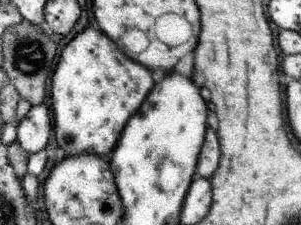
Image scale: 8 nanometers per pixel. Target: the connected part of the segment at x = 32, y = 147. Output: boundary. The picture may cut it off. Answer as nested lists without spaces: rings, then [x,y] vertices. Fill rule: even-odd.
[[[42,103],[32,107],[16,128],[16,142],[28,156],[44,150],[52,130],[52,119],[49,118],[47,106]]]

